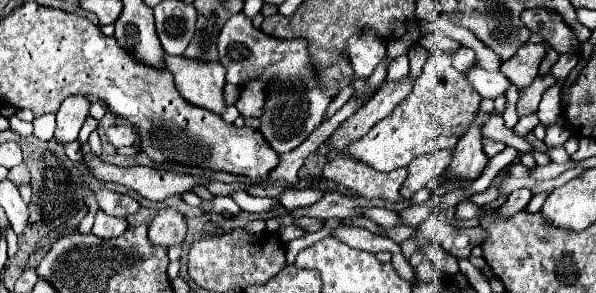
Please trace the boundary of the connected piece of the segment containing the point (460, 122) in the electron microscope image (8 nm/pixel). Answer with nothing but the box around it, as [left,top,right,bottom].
[341,44,481,172]

